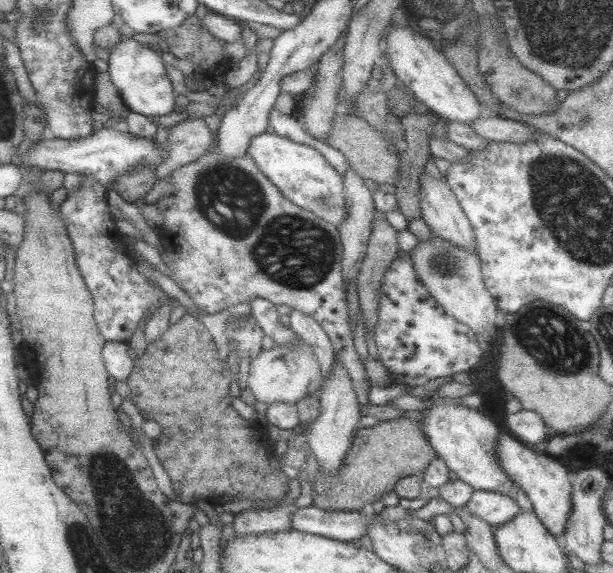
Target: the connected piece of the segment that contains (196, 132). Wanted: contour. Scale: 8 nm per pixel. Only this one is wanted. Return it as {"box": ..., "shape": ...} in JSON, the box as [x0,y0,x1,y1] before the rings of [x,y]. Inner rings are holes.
{"box":[157,117,218,180],"shape":[[[202,117],[185,118],[168,130],[168,158],[157,171],[158,180],[169,178],[178,168],[199,160],[214,150],[218,139],[213,141],[213,129]]]}

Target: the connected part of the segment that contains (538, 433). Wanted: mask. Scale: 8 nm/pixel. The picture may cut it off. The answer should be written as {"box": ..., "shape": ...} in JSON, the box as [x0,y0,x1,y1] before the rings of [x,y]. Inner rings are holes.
{"box":[506,409,554,445],"shape":[[[520,409],[513,414],[508,413],[506,423],[509,432],[523,444],[535,445],[540,441],[548,440],[554,435],[541,420],[541,417],[530,410]]]}

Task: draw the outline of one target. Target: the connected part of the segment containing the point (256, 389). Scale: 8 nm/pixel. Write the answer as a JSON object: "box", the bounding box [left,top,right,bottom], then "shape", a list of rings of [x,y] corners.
{"box":[247,335,324,405],"shape":[[[297,335],[292,345],[277,345],[269,350],[263,350],[261,356],[250,362],[250,372],[247,386],[253,391],[257,400],[272,405],[275,403],[295,403],[306,396],[313,395],[324,384],[321,364],[315,356],[313,345],[305,342]]]}

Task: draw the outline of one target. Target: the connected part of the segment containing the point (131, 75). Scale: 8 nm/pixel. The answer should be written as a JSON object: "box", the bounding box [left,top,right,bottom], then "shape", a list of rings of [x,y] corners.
{"box":[108,35,175,116],"shape":[[[122,35],[118,45],[110,51],[108,73],[119,87],[124,102],[132,112],[145,116],[165,116],[175,110],[175,90],[167,75],[168,67],[161,58],[162,49],[141,44],[135,38]]]}

